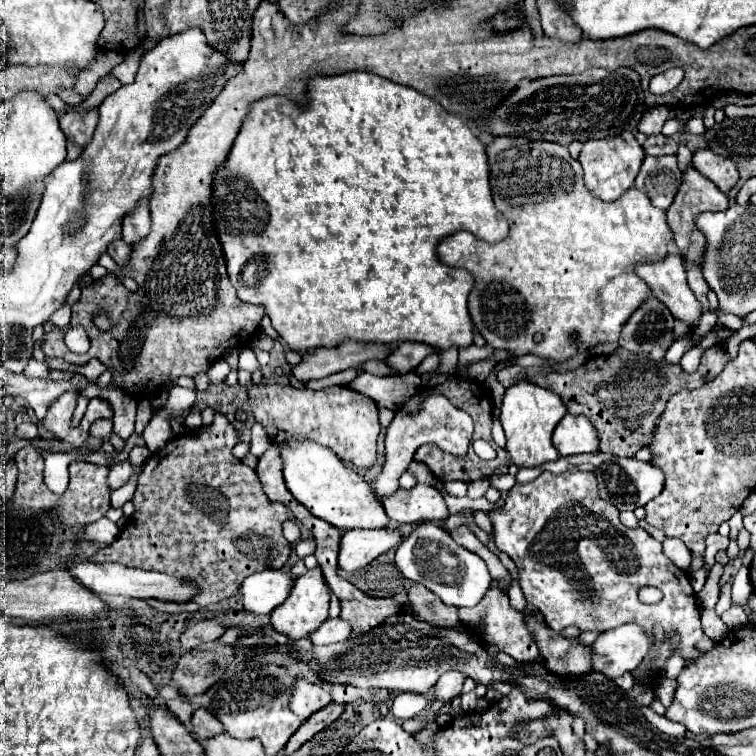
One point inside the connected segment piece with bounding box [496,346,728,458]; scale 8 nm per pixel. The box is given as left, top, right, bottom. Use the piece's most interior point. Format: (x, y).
(607, 390)

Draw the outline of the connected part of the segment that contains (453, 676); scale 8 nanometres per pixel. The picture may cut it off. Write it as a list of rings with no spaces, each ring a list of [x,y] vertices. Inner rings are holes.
[[[460,670],[444,672],[434,686],[434,700],[452,700],[454,696],[460,696],[462,684],[466,678],[468,678],[468,674],[460,672]]]

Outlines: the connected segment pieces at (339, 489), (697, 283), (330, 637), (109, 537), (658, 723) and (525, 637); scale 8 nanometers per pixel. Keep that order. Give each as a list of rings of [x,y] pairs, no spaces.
[[[296,440],[284,442],[278,448],[284,460],[284,480],[288,490],[316,518],[326,520],[340,530],[388,528],[388,524],[392,524],[370,484],[364,482],[354,468],[340,462],[340,458],[332,454],[330,448],[320,448],[320,444]]]
[[[684,260],[684,268],[686,268],[686,274],[688,274],[688,286],[690,290],[694,292],[694,296],[698,298],[698,302],[702,304],[702,312],[710,312],[710,304],[708,304],[708,284],[706,280],[702,278],[702,270],[696,268],[696,264],[688,264],[688,260]]]
[[[330,618],[322,624],[320,630],[316,630],[310,640],[312,644],[332,644],[332,642],[344,642],[348,640],[352,634],[352,626],[348,622],[344,622],[342,618]]]
[[[102,516],[100,520],[96,520],[96,522],[92,522],[92,524],[86,526],[84,538],[88,542],[97,542],[102,544],[102,546],[108,546],[108,544],[112,544],[118,538],[118,534],[120,534],[118,524],[110,522],[106,516]]]
[[[640,706],[640,710],[642,710],[644,716],[648,718],[648,722],[654,724],[660,732],[664,732],[664,734],[668,734],[668,736],[674,736],[674,738],[680,738],[680,736],[686,734],[684,724],[676,724],[676,722],[668,720],[666,716],[658,716],[652,708],[644,708],[644,706]]]
[[[490,588],[484,600],[476,608],[458,608],[458,612],[460,612],[460,620],[476,630],[480,624],[480,616],[486,614],[486,628],[480,632],[480,638],[484,644],[496,644],[502,652],[512,656],[516,662],[534,662],[538,658],[536,642],[532,640],[532,634],[524,624],[524,612],[512,610],[508,602],[508,594],[500,592],[498,588]]]

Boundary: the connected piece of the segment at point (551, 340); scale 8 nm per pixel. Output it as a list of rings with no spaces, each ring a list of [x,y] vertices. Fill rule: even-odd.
[[[496,136],[488,146],[490,188],[496,208],[510,222],[510,232],[504,240],[490,244],[476,236],[450,234],[438,242],[436,254],[442,264],[464,268],[474,278],[474,288],[468,296],[468,312],[476,330],[492,348],[504,348],[518,356],[536,354],[558,362],[568,360],[580,350],[590,350],[596,344],[618,342],[624,320],[652,292],[634,272],[636,264],[656,262],[668,254],[672,230],[668,228],[664,210],[654,208],[642,192],[630,188],[614,202],[602,202],[584,186],[582,166],[568,154],[566,146]],[[542,332],[544,340],[534,344],[534,334]],[[572,334],[578,338],[572,340]]]

